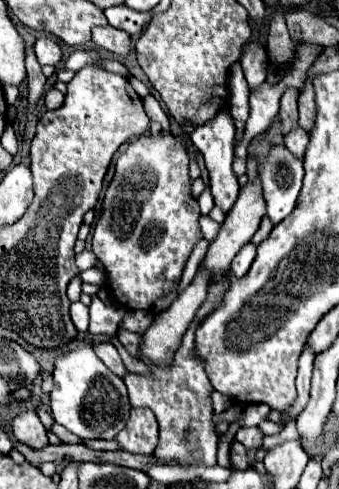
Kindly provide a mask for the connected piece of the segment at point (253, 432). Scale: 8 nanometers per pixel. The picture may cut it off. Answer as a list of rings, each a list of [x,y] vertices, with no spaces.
[[[241,427],[235,435],[239,443],[243,443],[247,449],[259,449],[263,441],[263,433],[259,427]]]

